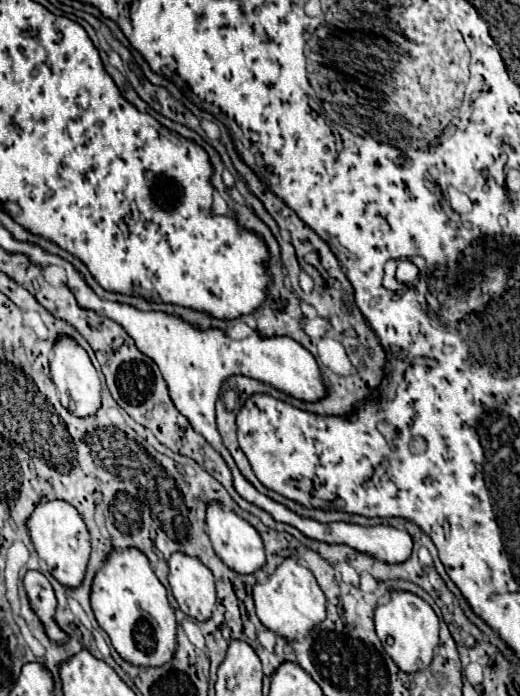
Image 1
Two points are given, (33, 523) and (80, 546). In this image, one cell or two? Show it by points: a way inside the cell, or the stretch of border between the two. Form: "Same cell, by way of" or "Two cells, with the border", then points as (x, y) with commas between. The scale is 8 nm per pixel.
Same cell, by way of (57, 555), (80, 552)

